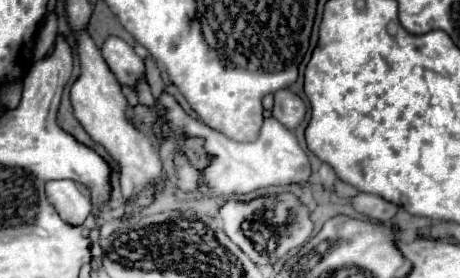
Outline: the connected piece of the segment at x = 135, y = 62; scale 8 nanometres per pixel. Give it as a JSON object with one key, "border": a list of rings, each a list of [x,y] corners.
{"border":[[[110,37],[102,45],[102,57],[108,63],[110,71],[122,85],[128,85],[136,91],[138,81],[146,81],[146,67],[144,61],[136,55],[136,51],[122,39]]]}

